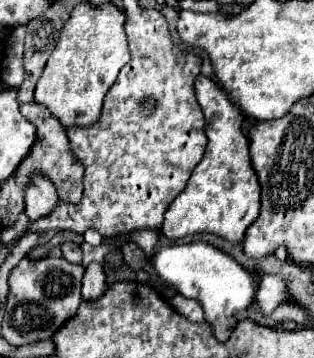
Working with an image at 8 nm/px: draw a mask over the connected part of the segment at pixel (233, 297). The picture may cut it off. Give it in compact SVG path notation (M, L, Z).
M192 242L192 244L174 244L174 246L164 246L160 248L152 258L150 258L150 264L152 264L152 270L154 274L148 278L150 286L158 288L160 284L162 286L170 286L174 288L178 294L186 296L186 298L194 298L202 304L204 308L204 316L206 316L206 322L212 326L214 330L214 336L224 342L228 340L228 336L234 332L236 324L238 324L238 318L236 318L236 312L242 312L242 310L248 310L254 302L256 302L256 292L258 292L258 286L260 286L260 276L246 270L244 266L240 266L230 254L222 252L220 248L212 246L212 244L206 244L206 242Z

